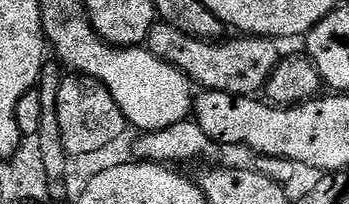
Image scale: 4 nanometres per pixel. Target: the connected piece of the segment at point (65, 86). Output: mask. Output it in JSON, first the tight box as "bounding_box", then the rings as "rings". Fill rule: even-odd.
{"bounding_box":[57,74,128,159],"rings":[[[72,74],[65,77],[59,88],[57,106],[63,150],[71,159],[108,146],[128,130],[123,111],[112,94],[90,76]]]}

